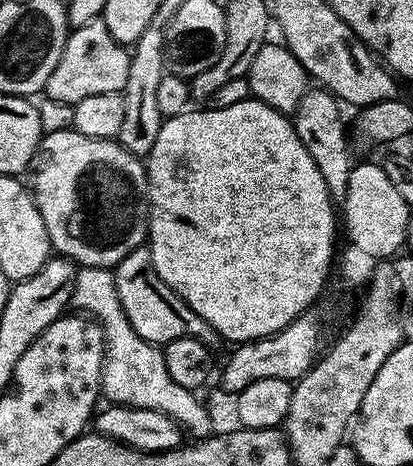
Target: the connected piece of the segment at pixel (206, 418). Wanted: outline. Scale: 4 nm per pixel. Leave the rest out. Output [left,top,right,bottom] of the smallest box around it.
[71,266,213,440]

